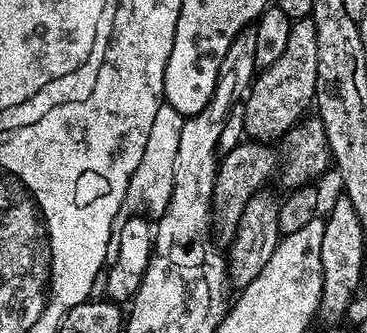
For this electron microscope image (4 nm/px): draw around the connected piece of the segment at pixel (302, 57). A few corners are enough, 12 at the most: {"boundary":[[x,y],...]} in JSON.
{"boundary":[[289,28],[285,52],[242,103],[248,139],[282,139],[312,109],[317,30]]}

